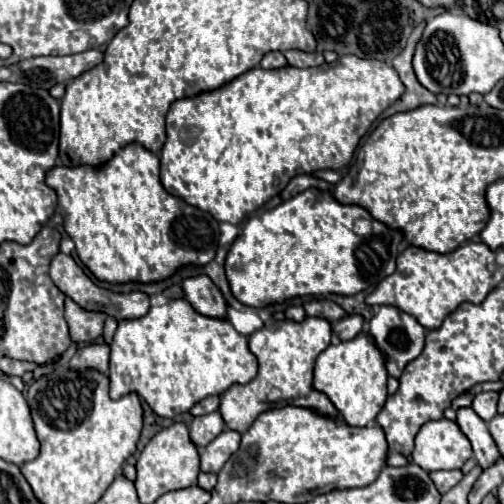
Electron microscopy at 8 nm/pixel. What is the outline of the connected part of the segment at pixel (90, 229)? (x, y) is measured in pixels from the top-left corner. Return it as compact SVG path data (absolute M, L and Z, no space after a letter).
M139 143L121 149L101 167L53 167L47 185L59 197L63 227L77 247L81 263L105 283L157 283L169 279L181 267L203 267L213 261L219 241L219 221L209 213L169 195L159 179L159 157Z

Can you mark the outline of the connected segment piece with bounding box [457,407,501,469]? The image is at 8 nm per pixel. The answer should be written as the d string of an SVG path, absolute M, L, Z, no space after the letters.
M459 409L457 411L457 425L465 433L465 437L471 441L477 465L481 469L489 469L493 461L499 461L501 453L485 425L485 421L473 411L473 409Z

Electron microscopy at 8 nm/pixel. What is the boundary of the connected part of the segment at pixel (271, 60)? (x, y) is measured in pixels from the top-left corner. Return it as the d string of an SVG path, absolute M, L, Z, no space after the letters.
M279 51L267 53L267 55L263 57L263 61L261 61L261 67L263 67L263 69L281 69L281 67L287 67L287 65L289 65L289 63L285 61L285 55L279 53Z

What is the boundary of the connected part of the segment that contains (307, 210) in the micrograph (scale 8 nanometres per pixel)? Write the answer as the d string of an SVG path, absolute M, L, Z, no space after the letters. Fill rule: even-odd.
M307 189L295 197L291 197L289 201L273 207L273 209L267 209L267 211L257 211L255 215L249 217L249 221L243 225L243 237L237 239L229 253L227 253L227 259L225 259L225 269L227 269L227 281L231 285L231 293L233 297L243 303L243 305L249 305L249 307L255 307L255 309L261 309L261 307L267 307L267 305L273 305L273 303L285 303L287 299L295 299L295 297L325 297L325 295L357 295L361 291L367 291L367 289L375 289L385 277L389 277L393 271L395 271L395 259L399 255L399 249L403 247L403 235L399 231L393 231L389 227L385 227L383 223L379 221L371 221L373 223L373 233L369 237L359 237L353 233L353 223L357 219L369 219L367 217L369 213L359 207L359 205L341 205L333 199L331 191L317 191L317 189ZM241 265L239 271L235 271L235 267Z

